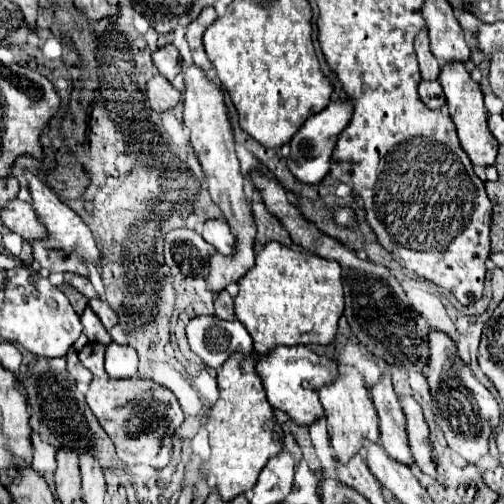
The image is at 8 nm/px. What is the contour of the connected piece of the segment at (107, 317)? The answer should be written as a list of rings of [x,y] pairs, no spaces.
[[[91,299],[89,301],[89,307],[93,309],[93,313],[101,319],[101,323],[105,325],[105,329],[111,329],[115,323],[117,323],[117,315],[115,311],[101,299]]]

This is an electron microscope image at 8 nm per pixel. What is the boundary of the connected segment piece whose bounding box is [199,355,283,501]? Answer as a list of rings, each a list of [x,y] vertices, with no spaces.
[[[233,355],[219,367],[217,375],[221,397],[211,407],[211,413],[203,419],[203,425],[209,433],[211,457],[201,465],[203,477],[215,477],[215,489],[223,501],[231,501],[237,495],[247,493],[261,469],[271,457],[281,453],[281,443],[273,431],[273,411],[267,403],[261,379],[253,373],[253,359],[245,355]]]

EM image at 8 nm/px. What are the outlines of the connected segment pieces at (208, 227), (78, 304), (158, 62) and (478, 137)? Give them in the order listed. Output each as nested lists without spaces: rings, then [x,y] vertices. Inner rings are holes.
[[[217,219],[205,221],[203,239],[207,243],[211,243],[221,255],[229,255],[235,249],[235,237],[233,237],[229,225],[223,223],[223,221],[217,221]]]
[[[63,283],[59,289],[67,295],[67,299],[69,299],[69,303],[73,305],[75,313],[77,313],[77,315],[81,315],[81,313],[85,311],[85,307],[87,307],[87,299],[85,299],[77,289],[73,289],[71,285],[65,285],[65,283]]]
[[[167,45],[153,53],[153,63],[159,69],[159,73],[167,77],[167,81],[173,81],[181,67],[181,55],[173,45]]]
[[[451,61],[451,63],[441,67],[439,83],[445,91],[447,105],[449,105],[449,115],[453,119],[455,127],[457,127],[457,135],[459,135],[459,141],[461,141],[465,153],[469,155],[473,165],[493,165],[499,145],[497,145],[497,139],[489,131],[487,109],[485,109],[485,103],[483,103],[483,93],[481,93],[479,83],[475,83],[469,77],[463,63],[457,63],[457,61]]]

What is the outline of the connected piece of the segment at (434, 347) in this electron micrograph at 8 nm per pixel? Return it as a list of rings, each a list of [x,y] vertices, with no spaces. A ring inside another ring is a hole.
[[[431,329],[427,341],[427,383],[431,405],[435,409],[435,423],[453,451],[457,451],[467,463],[477,463],[481,455],[487,453],[489,435],[499,425],[499,405],[491,391],[475,379],[471,367],[457,355],[457,343],[447,333]]]

